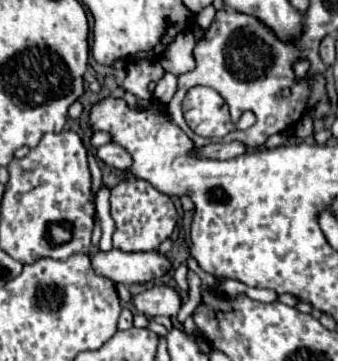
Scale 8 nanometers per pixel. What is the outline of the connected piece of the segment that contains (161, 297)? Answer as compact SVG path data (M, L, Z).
M155 285L155 287L145 289L139 295L135 295L133 305L139 313L143 313L147 317L155 317L155 315L173 317L181 309L181 299L175 289L171 289L167 285Z

